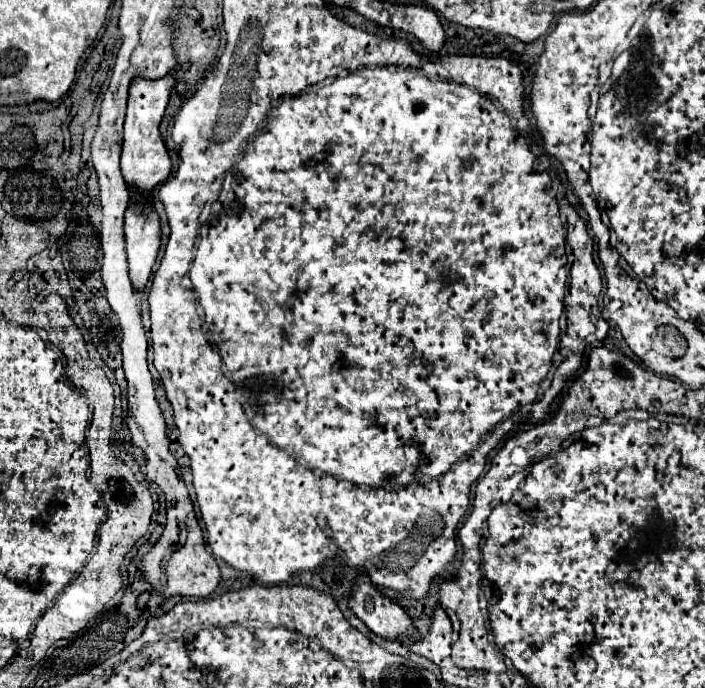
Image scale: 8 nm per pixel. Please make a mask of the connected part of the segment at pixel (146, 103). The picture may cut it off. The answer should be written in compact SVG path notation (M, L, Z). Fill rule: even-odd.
M170 70L166 76L158 80L136 76L128 90L128 112L126 112L126 122L124 122L124 146L122 146L120 166L122 166L126 184L136 186L138 190L144 190L144 192L150 192L156 184L162 184L172 172L170 156L166 152L158 126L162 122L164 110L170 102L172 88L176 84L174 72L176 70Z

